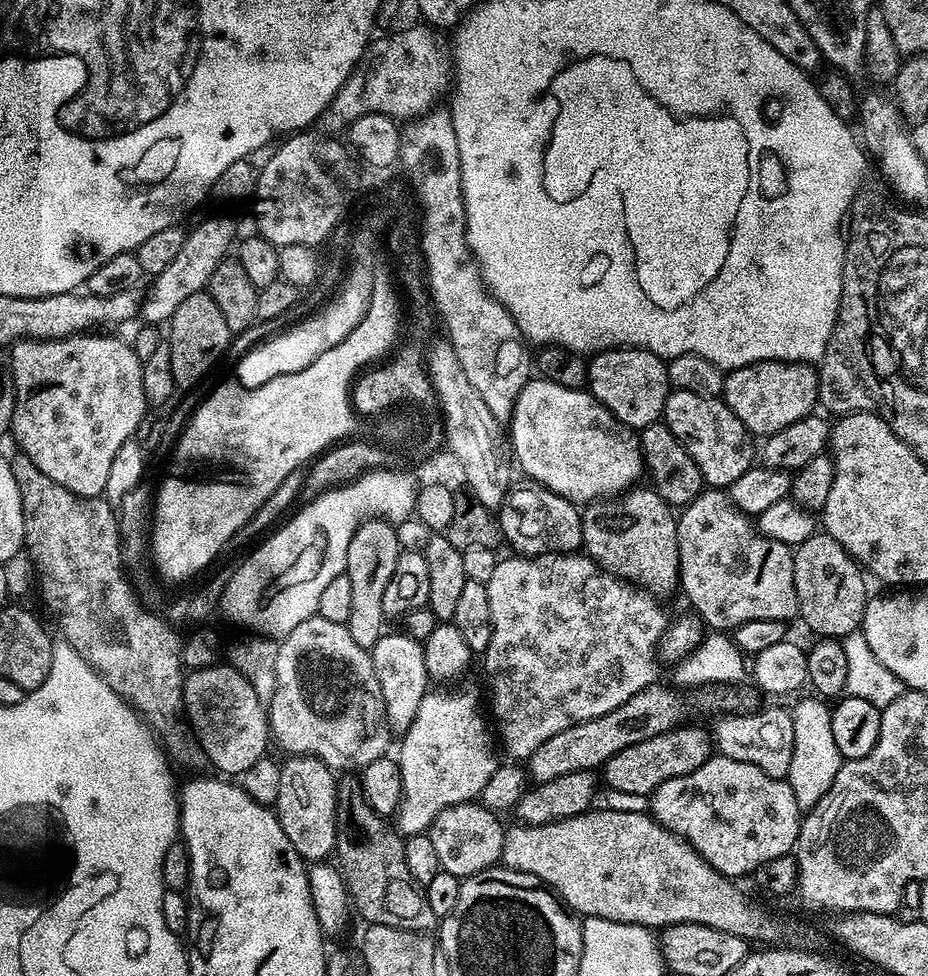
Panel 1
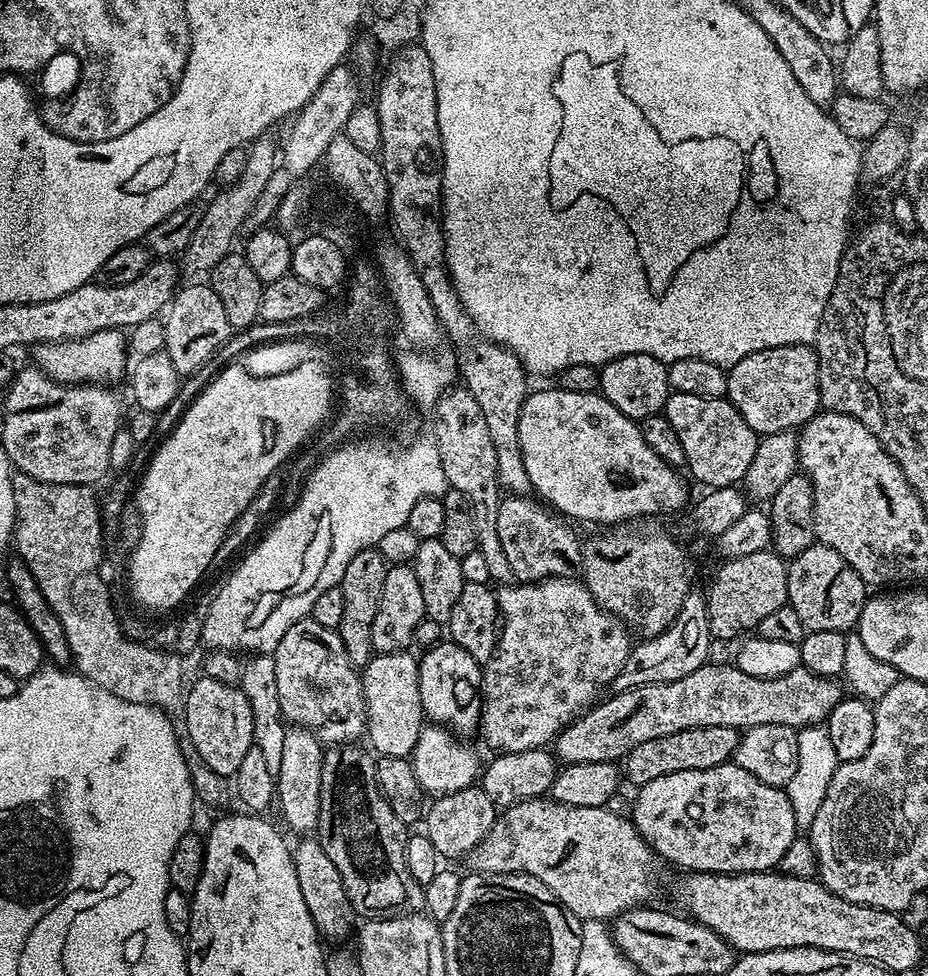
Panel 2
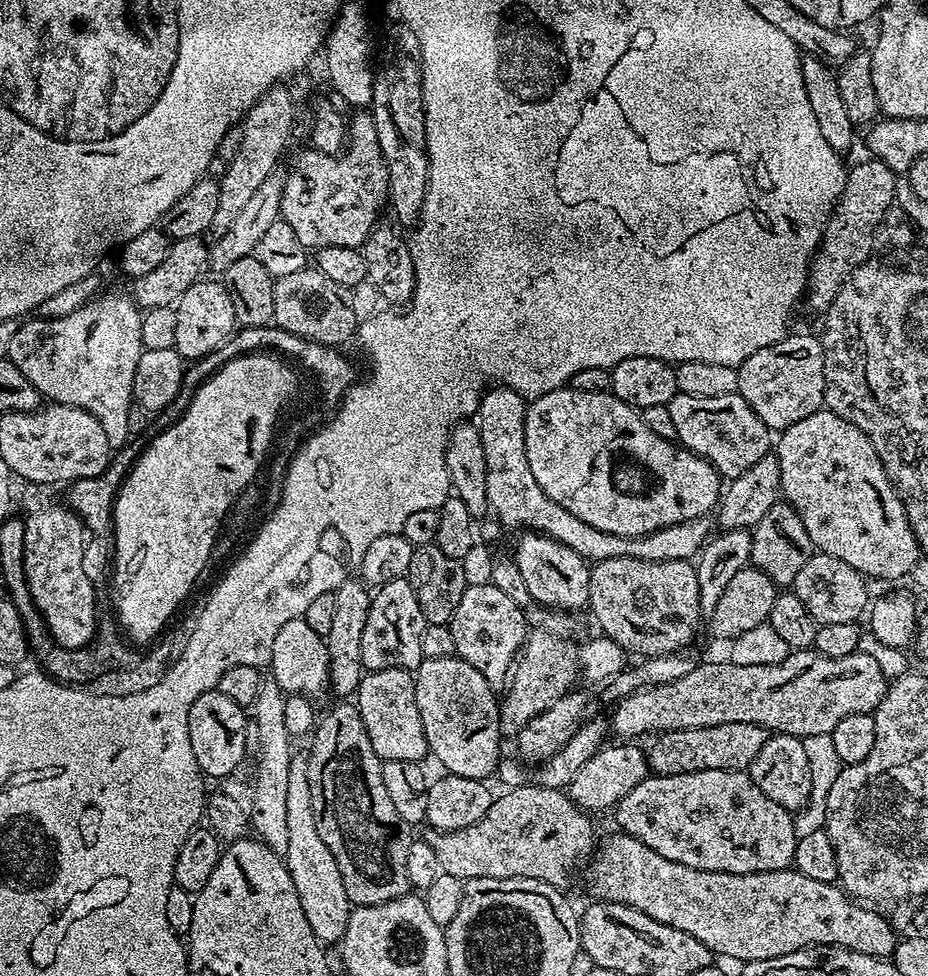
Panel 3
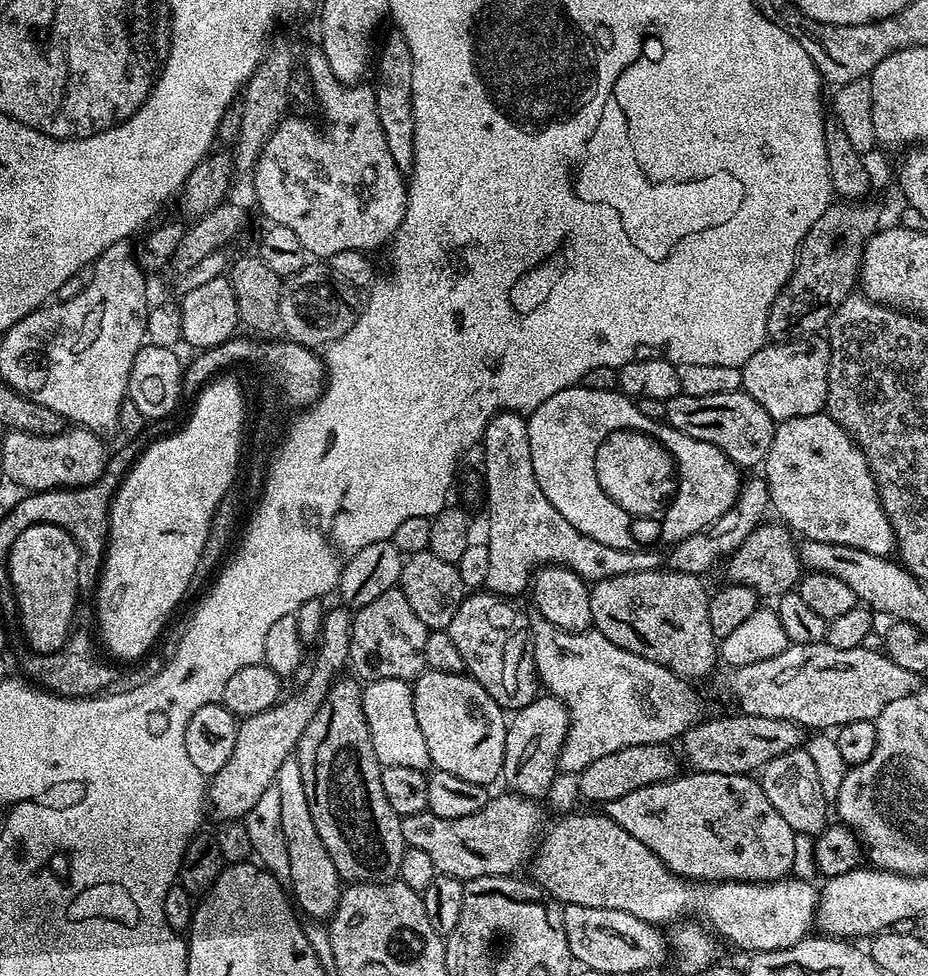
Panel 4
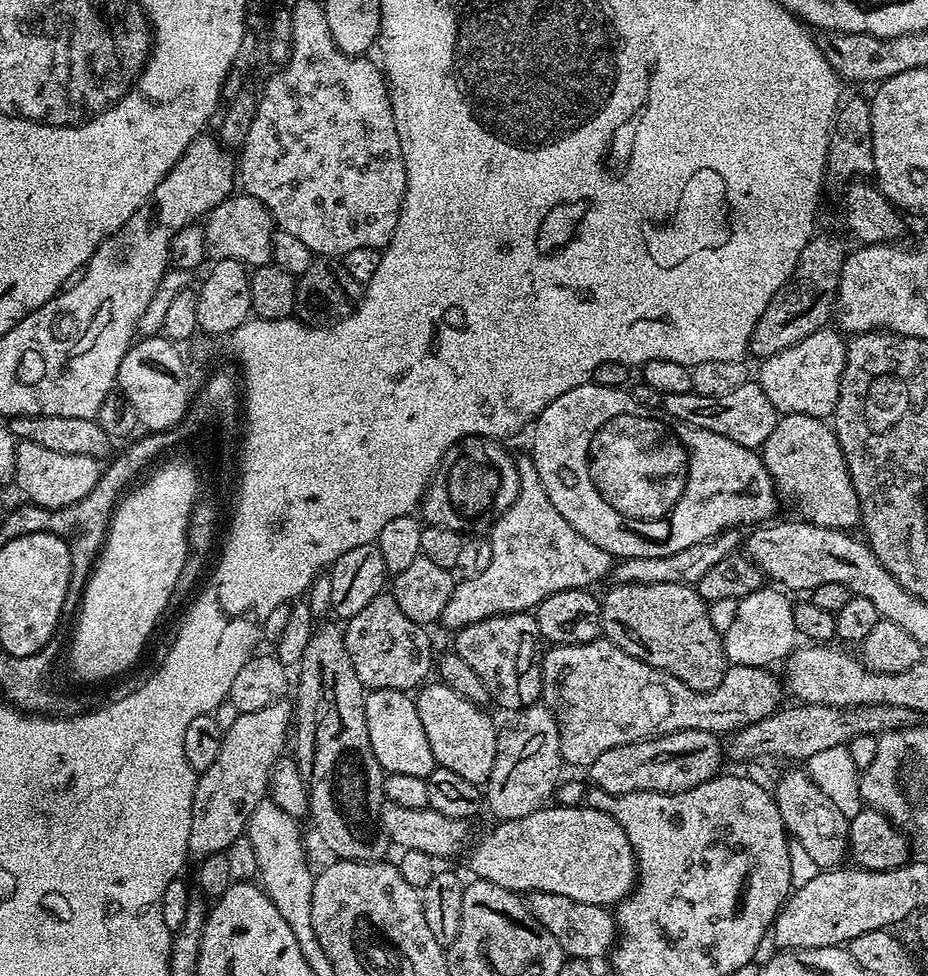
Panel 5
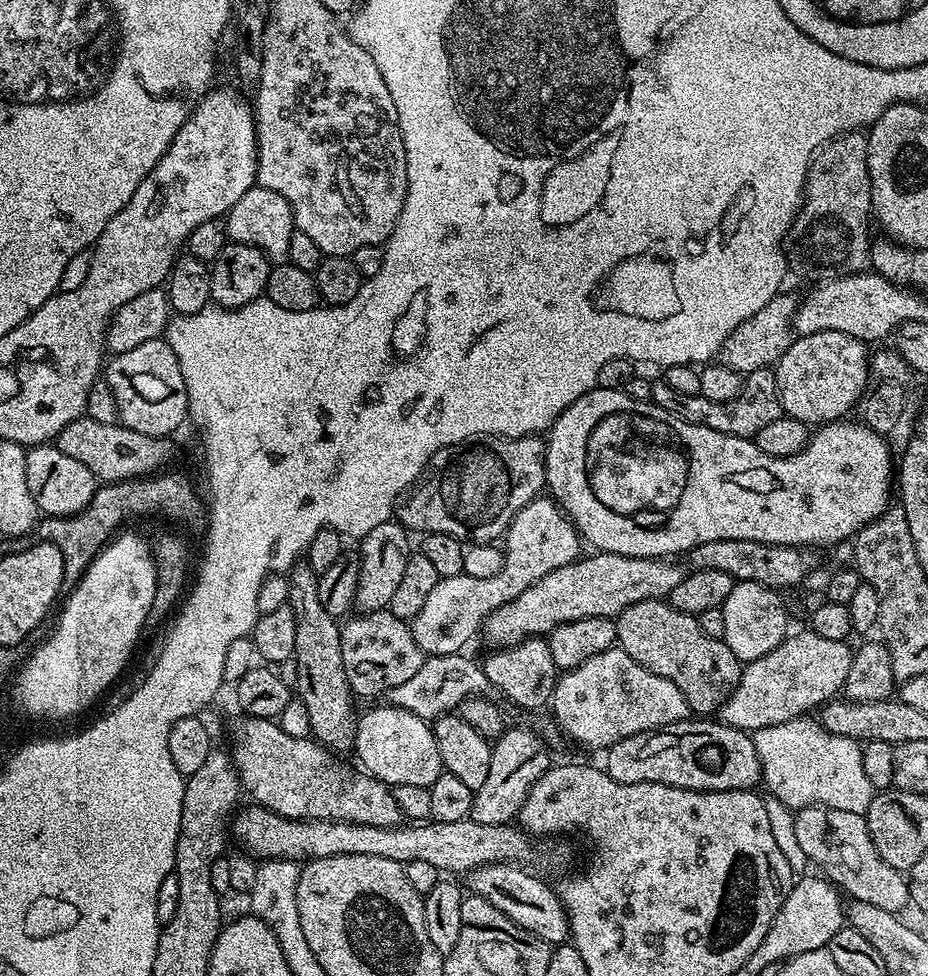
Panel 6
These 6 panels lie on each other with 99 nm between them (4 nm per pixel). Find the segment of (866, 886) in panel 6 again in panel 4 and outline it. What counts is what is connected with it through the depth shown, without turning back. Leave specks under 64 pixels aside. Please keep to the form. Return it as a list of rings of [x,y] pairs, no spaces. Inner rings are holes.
[[[801,746],[786,754],[778,754],[770,763],[765,764],[758,773],[761,790],[770,798],[770,806],[786,818],[787,824],[801,837],[815,838],[830,823],[830,802],[822,794],[822,782],[818,782],[818,770],[814,758],[810,758],[807,747]]]

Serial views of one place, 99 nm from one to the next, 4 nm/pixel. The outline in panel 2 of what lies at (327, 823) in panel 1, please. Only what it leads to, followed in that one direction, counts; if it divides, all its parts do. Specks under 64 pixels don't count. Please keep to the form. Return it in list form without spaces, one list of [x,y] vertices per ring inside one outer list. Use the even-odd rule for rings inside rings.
[[[291,725],[285,729],[285,741],[282,742],[282,759],[279,770],[276,773],[276,800],[282,810],[287,824],[300,834],[308,834],[315,831],[320,820],[321,806],[321,770],[324,765],[324,748],[312,731],[304,727]]]

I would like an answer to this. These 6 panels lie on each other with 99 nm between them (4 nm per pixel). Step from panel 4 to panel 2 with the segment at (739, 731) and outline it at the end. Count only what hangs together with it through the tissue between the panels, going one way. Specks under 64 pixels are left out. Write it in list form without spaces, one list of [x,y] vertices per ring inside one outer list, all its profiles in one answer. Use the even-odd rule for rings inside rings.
[[[698,726],[690,730],[678,730],[678,734],[666,734],[666,738],[650,738],[642,746],[634,746],[622,761],[622,772],[633,786],[654,782],[666,774],[678,774],[678,770],[710,770],[719,764],[727,764],[736,755],[741,733],[726,726]]]

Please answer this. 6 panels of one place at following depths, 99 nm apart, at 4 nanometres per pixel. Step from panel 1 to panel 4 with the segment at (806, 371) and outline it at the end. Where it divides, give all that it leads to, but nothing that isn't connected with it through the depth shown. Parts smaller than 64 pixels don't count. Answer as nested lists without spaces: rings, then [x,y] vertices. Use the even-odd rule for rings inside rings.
[[[824,338],[792,340],[788,344],[765,343],[742,365],[743,391],[777,422],[824,412],[828,402],[831,358],[832,351]]]

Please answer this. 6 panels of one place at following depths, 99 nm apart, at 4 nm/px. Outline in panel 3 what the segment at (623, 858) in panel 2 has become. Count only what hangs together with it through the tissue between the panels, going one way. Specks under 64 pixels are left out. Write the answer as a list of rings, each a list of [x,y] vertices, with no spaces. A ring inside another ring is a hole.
[[[525,782],[504,790],[501,796],[499,793],[474,826],[453,832],[425,827],[422,838],[434,850],[441,872],[459,880],[534,878],[564,886],[572,866],[593,851],[592,824],[588,820],[589,813],[577,808],[567,791]]]

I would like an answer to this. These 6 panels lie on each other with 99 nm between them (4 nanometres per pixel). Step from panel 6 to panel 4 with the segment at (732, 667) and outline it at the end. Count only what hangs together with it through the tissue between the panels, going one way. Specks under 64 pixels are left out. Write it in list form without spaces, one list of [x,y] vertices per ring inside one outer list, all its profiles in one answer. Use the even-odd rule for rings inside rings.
[[[671,570],[639,572],[638,574],[618,574],[614,578],[597,580],[590,588],[590,614],[592,615],[595,631],[601,632],[606,638],[610,638],[610,642],[614,642],[614,646],[622,646],[626,650],[630,650],[650,662],[658,662],[662,666],[666,666],[676,676],[685,678],[704,676],[715,664],[718,664],[718,641],[716,635],[710,630],[710,610],[708,609],[710,592],[709,589],[704,589],[704,582],[701,577],[695,576],[694,574],[682,574],[681,572],[673,572]]]

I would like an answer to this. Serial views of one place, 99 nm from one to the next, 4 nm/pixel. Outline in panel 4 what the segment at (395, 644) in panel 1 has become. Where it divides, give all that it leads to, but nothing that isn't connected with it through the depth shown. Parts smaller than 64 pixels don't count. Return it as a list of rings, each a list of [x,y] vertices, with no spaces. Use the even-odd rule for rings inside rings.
[[[382,678],[369,680],[363,685],[360,697],[362,710],[366,714],[366,726],[370,730],[370,742],[374,742],[374,754],[385,768],[390,766],[410,766],[410,770],[424,772],[432,763],[430,750],[426,750],[426,738],[418,727],[418,717],[414,715],[412,684],[407,680]]]

